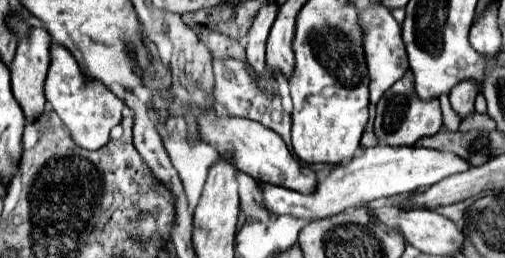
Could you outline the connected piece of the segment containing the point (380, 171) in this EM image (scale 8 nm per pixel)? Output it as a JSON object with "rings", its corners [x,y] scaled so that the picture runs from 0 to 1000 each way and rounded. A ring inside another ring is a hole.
{"rings":[[[743,562],[723,578],[711,609],[695,616],[683,640],[667,640],[655,655],[648,686],[636,686],[628,740],[608,756],[592,740],[576,740],[545,717],[517,717],[521,787],[545,833],[580,833],[600,849],[640,849],[667,833],[691,802],[715,802],[743,771],[778,764],[786,748],[822,748],[830,733],[846,733],[857,709],[917,671],[931,636],[893,593],[861,585],[861,578],[830,578],[830,570],[758,570]]]}

